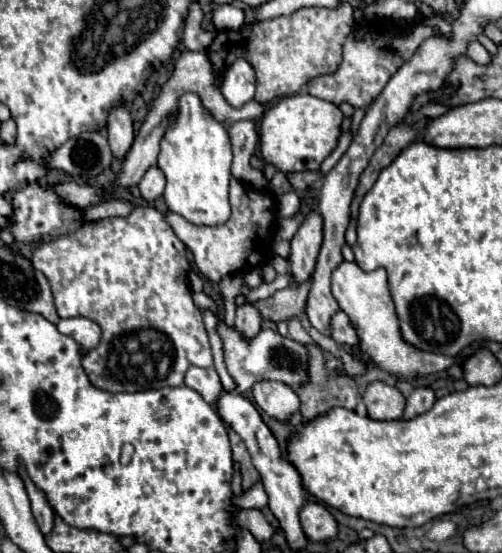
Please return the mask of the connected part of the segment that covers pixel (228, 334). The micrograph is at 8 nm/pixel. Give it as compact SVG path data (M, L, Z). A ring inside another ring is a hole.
M224 322L218 324L218 332L224 342L224 358L228 366L228 374L236 382L236 394L244 394L250 390L256 382L262 380L280 380L288 386L298 386L306 380L306 362L308 362L308 352L306 346L294 342L288 336L280 336L278 332L264 328L256 338L250 342L240 336L238 330L228 328Z

